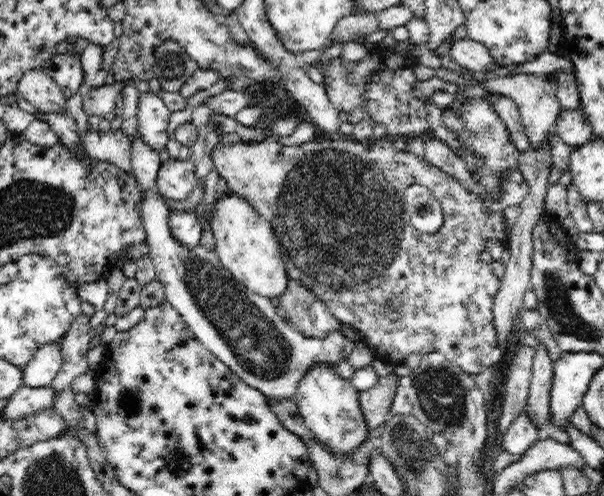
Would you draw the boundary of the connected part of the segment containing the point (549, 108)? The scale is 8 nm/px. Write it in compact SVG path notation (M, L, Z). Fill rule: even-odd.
M516 74L509 77L488 76L485 81L478 81L476 85L481 85L490 94L502 94L514 100L518 106L520 114L521 130L525 139L529 143L530 149L538 149L544 145L548 132L555 131L555 119L562 109L555 94L555 87L547 79L528 74Z

